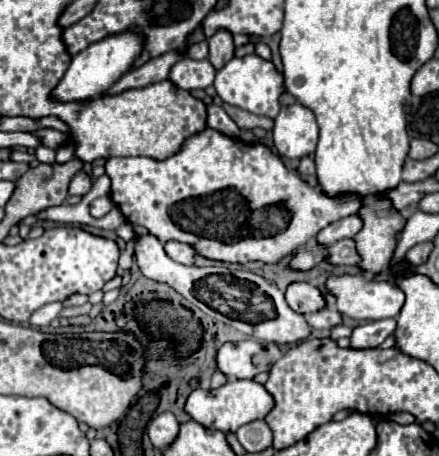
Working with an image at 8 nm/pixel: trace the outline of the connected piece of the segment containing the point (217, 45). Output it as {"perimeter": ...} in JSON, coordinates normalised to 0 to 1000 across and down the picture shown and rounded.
{"perimeter":[[[501,66],[483,83],[474,83],[478,96],[478,123],[474,132],[492,154],[501,154],[528,123],[533,123],[533,96],[528,96],[528,75],[515,75],[515,66]]]}

